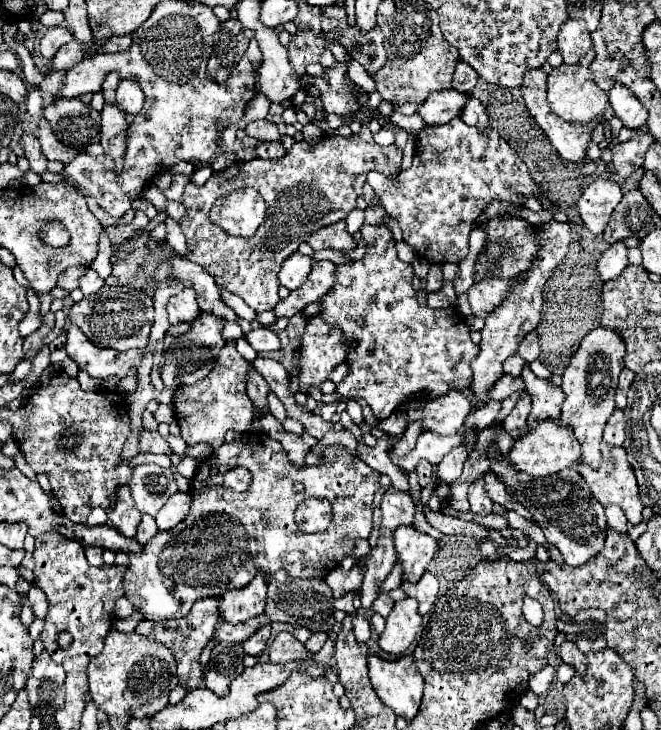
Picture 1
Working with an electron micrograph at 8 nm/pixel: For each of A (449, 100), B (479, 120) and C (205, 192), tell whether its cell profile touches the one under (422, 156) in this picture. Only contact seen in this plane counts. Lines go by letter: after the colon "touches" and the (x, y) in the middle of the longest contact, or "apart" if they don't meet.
A: touches (445, 122)
B: touches (472, 125)
C: touches (383, 172)

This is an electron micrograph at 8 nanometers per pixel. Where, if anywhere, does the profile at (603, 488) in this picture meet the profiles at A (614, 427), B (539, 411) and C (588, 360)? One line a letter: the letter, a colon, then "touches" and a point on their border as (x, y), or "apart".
A: touches (611, 444)
B: apart
C: touches (601, 459)

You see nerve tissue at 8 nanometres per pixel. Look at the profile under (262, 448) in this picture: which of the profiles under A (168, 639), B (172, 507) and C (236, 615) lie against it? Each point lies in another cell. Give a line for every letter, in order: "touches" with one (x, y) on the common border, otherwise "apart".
A: touches (185, 614)
B: touches (183, 518)
C: touches (248, 583)

